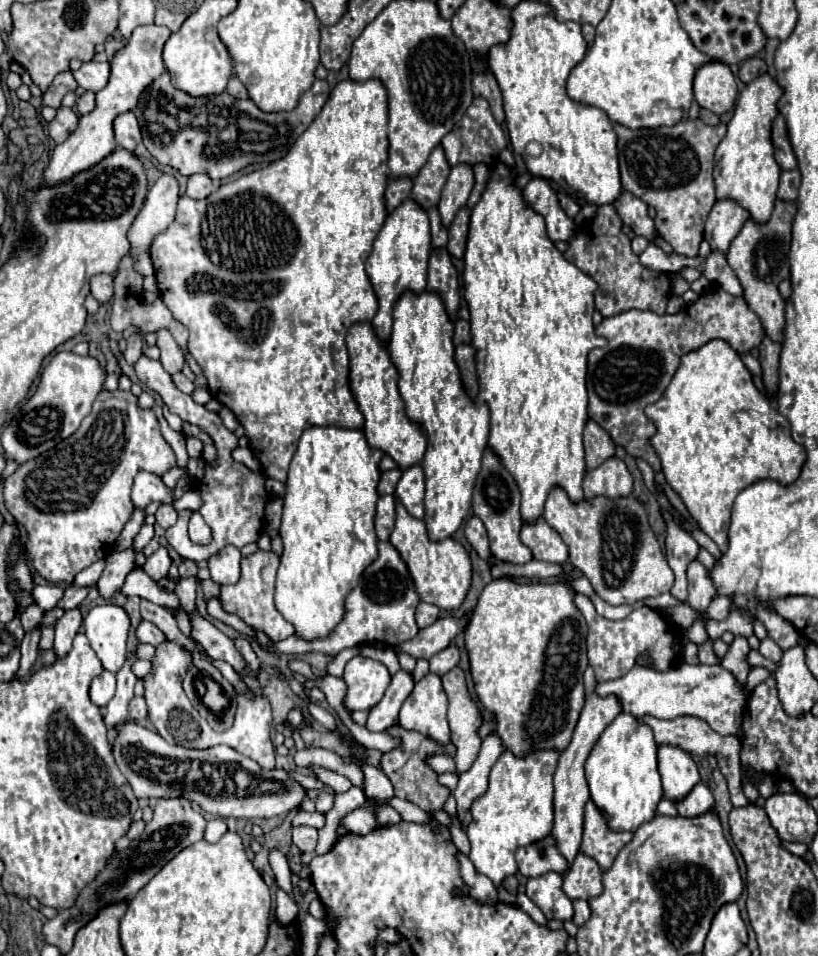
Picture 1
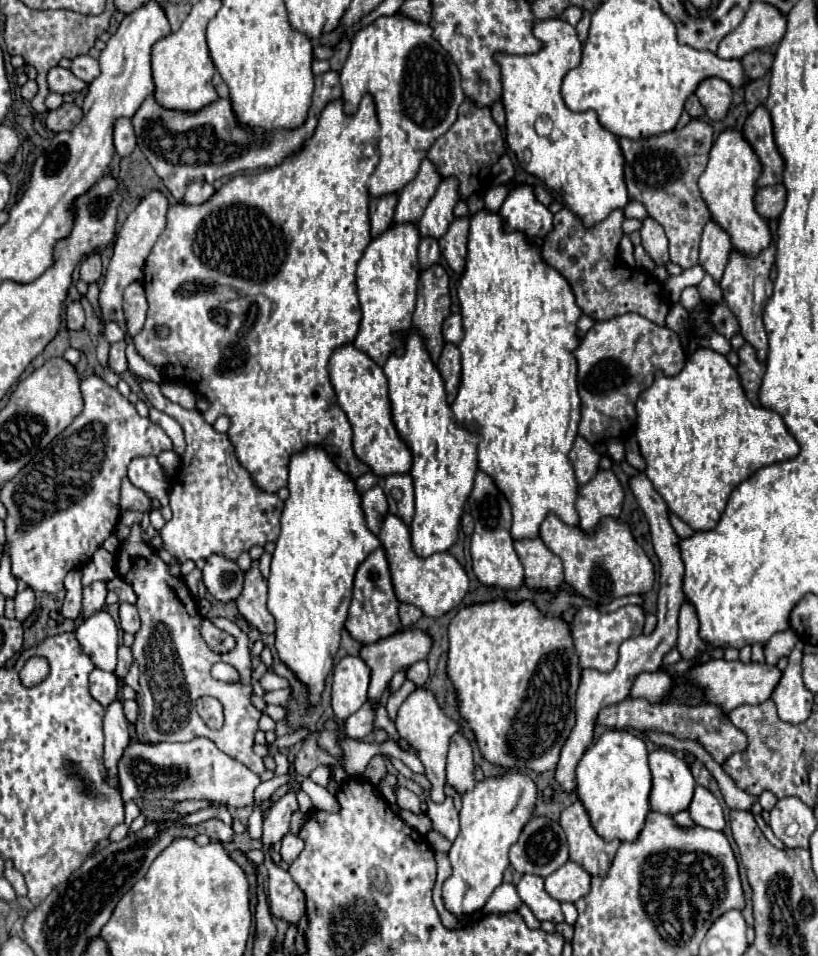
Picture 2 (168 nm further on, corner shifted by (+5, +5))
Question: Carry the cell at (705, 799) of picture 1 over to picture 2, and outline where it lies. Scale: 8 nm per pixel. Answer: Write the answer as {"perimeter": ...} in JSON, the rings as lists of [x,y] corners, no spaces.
{"perimeter":[[[700,785],[696,787],[694,799],[692,799],[688,811],[690,811],[690,817],[696,821],[696,825],[700,825],[700,827],[722,831],[726,825],[718,799],[706,787],[700,787]]]}

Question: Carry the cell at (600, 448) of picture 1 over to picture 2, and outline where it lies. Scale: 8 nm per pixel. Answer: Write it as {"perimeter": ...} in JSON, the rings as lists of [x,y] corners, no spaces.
{"perimeter":[[[576,437],[574,447],[568,457],[572,461],[578,485],[586,485],[598,473],[600,455],[592,449],[592,445],[588,441],[584,441],[584,437]]]}

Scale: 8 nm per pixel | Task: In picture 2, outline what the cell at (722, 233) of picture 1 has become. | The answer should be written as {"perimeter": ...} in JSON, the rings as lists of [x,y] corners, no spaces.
{"perimeter":[[[708,221],[702,233],[702,241],[700,241],[700,257],[698,257],[698,265],[712,275],[712,279],[716,283],[720,283],[724,267],[728,263],[732,251],[732,243],[730,243],[730,235],[720,229],[716,223]]]}

